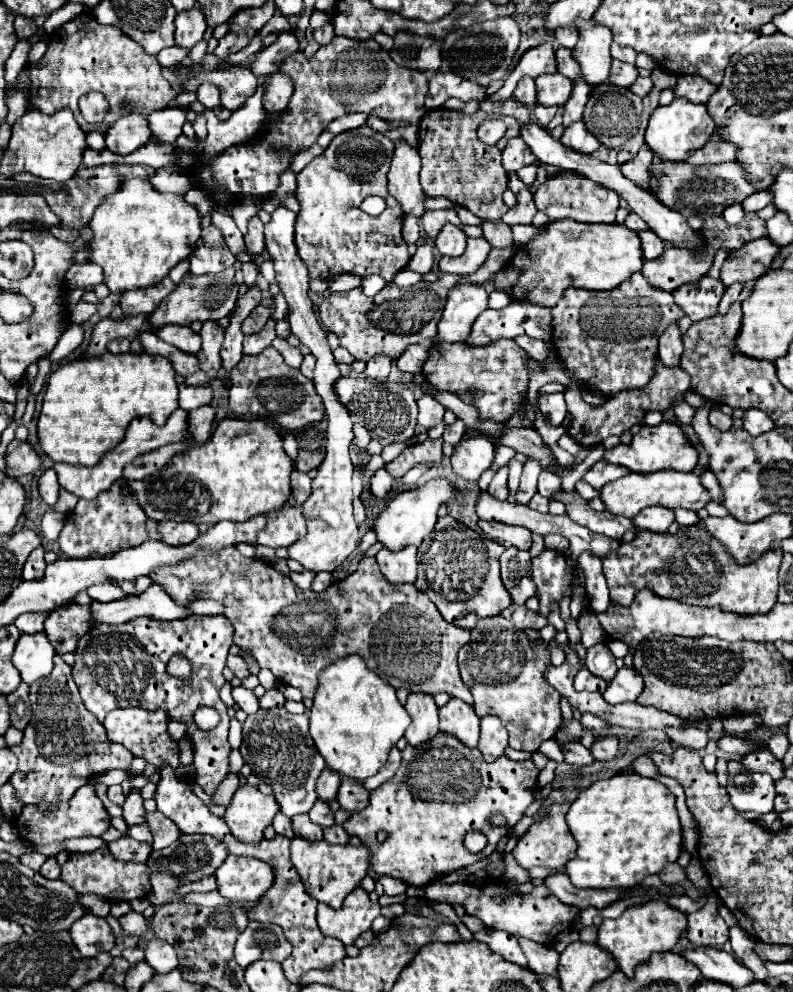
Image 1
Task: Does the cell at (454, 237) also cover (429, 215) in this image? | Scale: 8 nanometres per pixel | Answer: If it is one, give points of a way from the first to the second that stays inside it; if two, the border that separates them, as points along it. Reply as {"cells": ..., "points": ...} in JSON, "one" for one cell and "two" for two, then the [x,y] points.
{"cells":"two","points":[[433,241],[435,241],[435,239],[438,237],[438,234],[440,233],[440,230],[442,230],[442,228],[447,223],[461,225]]}

